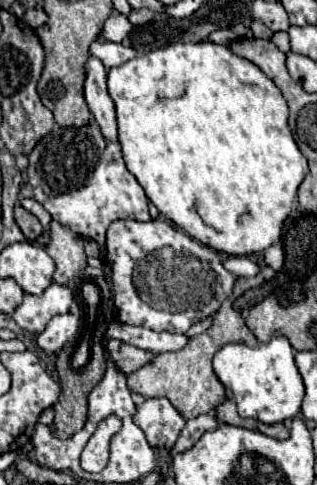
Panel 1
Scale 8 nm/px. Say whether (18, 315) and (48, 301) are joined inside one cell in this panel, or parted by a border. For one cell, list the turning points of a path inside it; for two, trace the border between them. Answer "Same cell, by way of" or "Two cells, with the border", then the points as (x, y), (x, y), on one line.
Same cell, by way of (32, 310)

